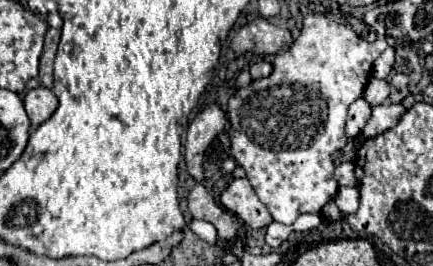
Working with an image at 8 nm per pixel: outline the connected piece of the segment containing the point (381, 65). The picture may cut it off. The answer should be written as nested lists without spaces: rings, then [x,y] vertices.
[[[387,47],[387,49],[381,53],[381,57],[375,61],[375,65],[373,65],[373,75],[375,75],[377,79],[387,79],[387,75],[391,73],[393,63],[395,63],[395,47]]]

